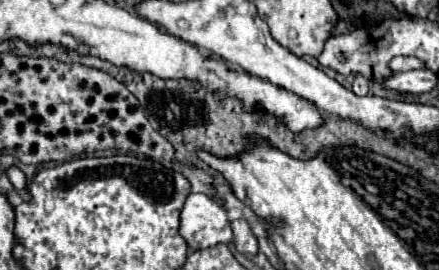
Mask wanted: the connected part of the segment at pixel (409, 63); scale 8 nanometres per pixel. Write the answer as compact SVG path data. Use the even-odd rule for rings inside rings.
M395 57L389 67L399 73L399 71L411 71L411 69L421 69L423 67L423 61L417 59L417 57Z

